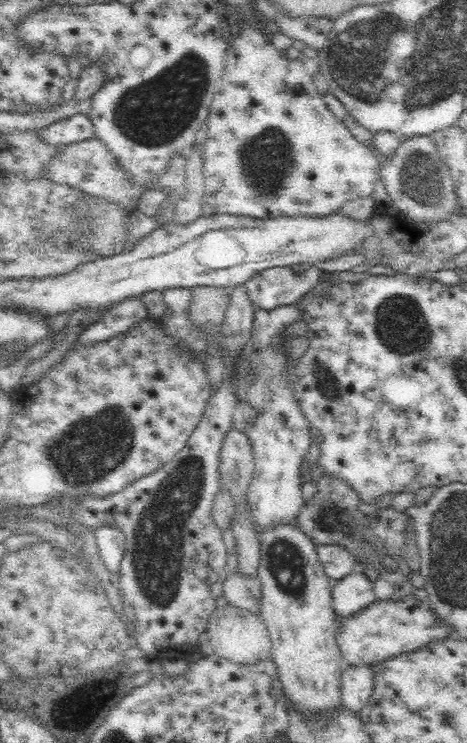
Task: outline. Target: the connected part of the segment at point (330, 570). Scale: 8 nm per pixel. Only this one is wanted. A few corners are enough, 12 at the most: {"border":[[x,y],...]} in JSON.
{"border":[[338,544],[314,547],[335,584],[350,576],[353,558]]}

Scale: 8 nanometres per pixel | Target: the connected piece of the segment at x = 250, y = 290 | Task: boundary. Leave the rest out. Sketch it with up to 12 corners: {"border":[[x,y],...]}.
{"border":[[278,267],[244,284],[256,309],[293,306],[330,268]]}

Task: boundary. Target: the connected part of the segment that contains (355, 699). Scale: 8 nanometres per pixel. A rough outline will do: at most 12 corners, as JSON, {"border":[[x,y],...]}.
{"border":[[345,668],[343,708],[358,714],[373,693],[371,668]]}

